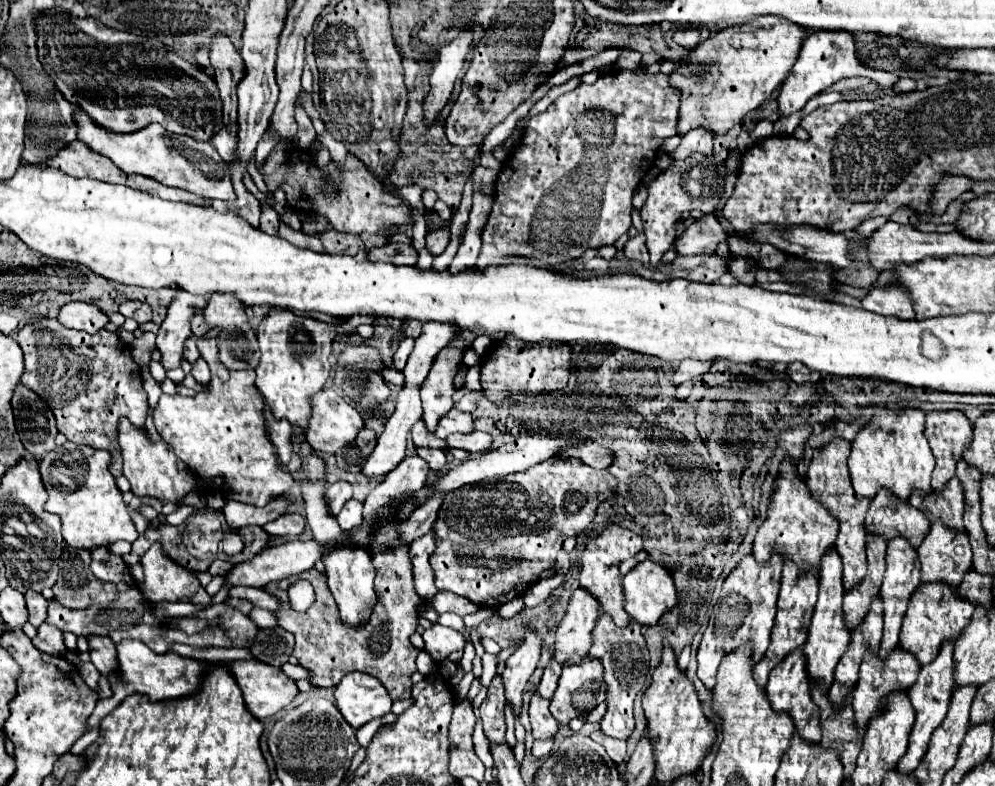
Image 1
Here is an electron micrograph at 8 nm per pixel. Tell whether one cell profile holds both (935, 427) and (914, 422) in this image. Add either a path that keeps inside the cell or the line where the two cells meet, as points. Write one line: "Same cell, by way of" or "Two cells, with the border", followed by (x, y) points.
Two cells, with the border (925, 414), (924, 436), (928, 439), (936, 459), (931, 477), (933, 491)

